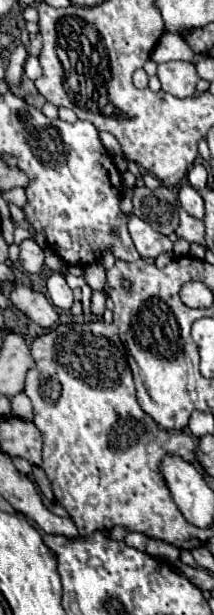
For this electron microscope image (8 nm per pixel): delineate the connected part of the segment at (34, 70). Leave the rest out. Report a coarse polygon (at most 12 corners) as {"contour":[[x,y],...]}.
{"contour":[[27,57],[25,75],[29,79],[41,77],[37,57]]}

